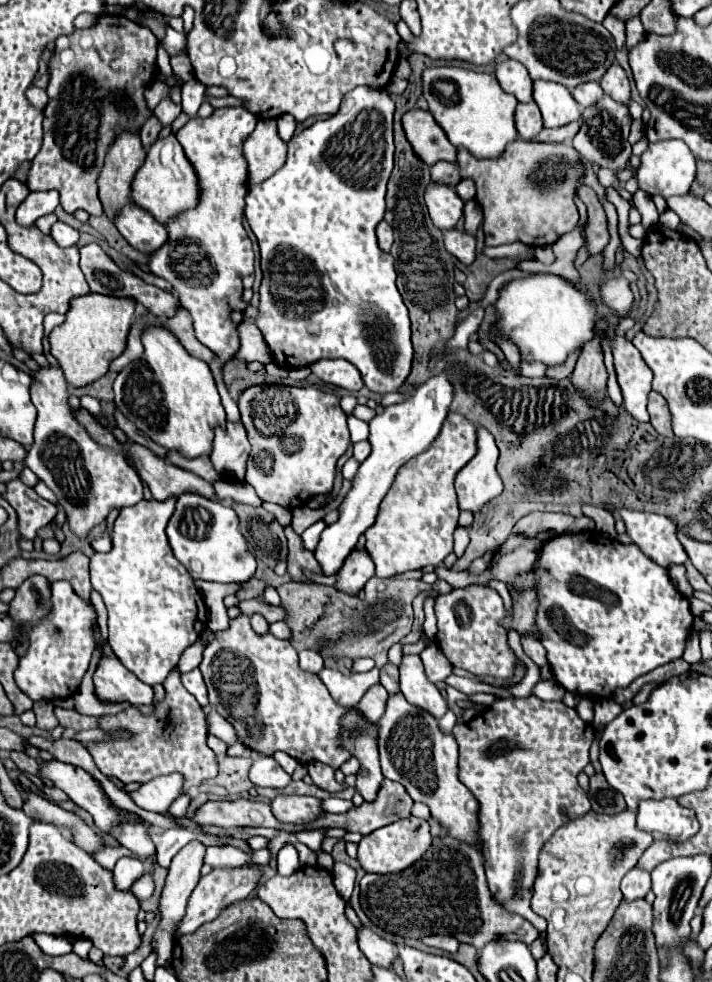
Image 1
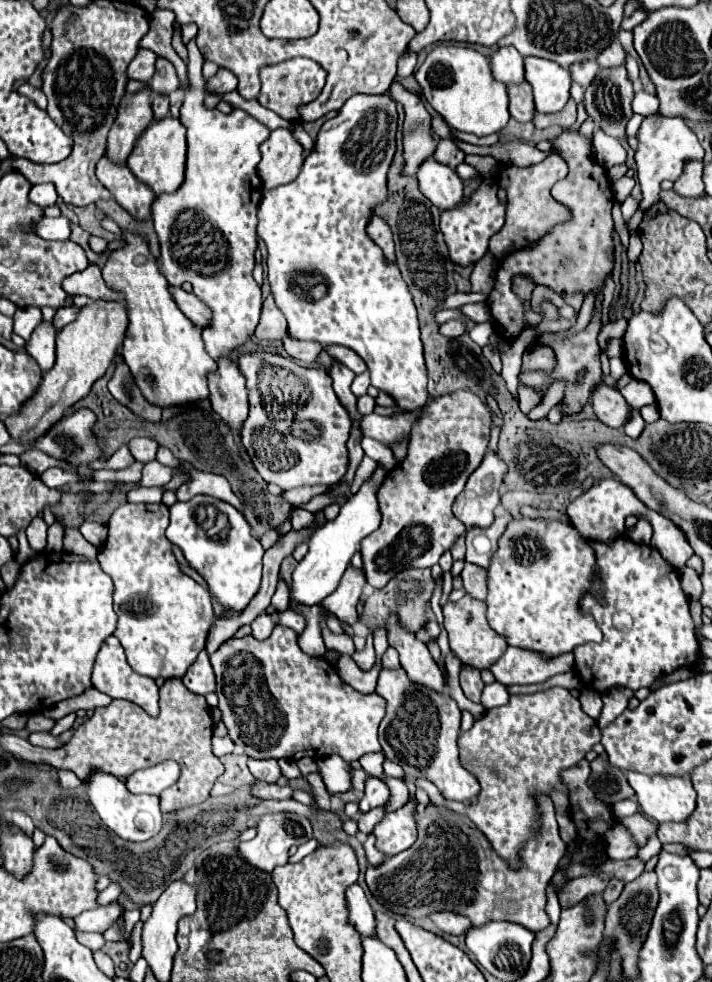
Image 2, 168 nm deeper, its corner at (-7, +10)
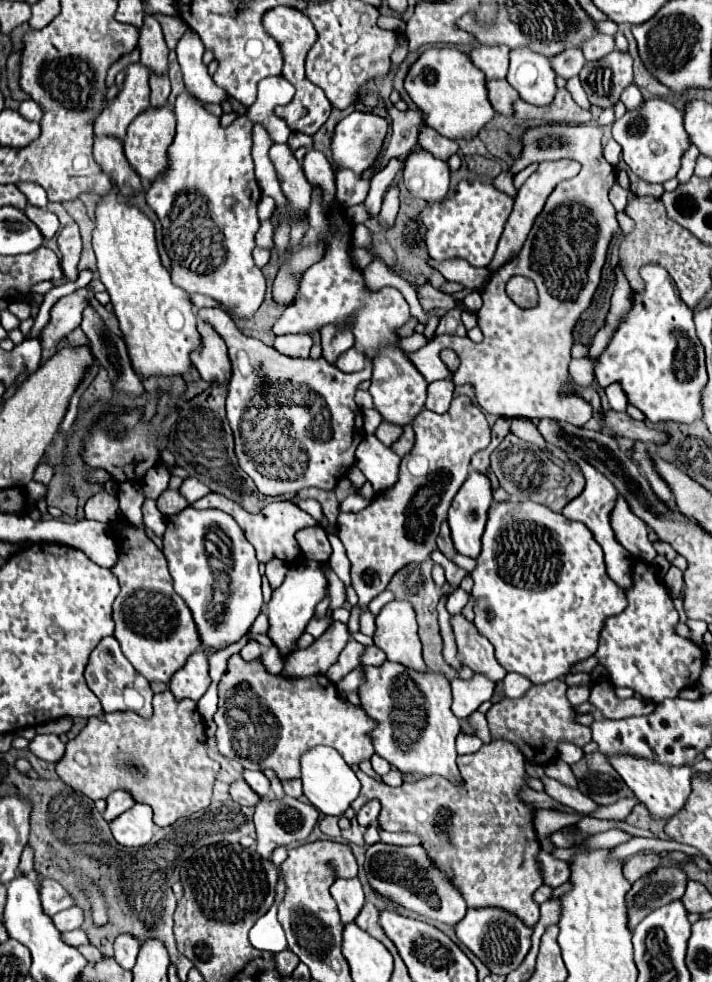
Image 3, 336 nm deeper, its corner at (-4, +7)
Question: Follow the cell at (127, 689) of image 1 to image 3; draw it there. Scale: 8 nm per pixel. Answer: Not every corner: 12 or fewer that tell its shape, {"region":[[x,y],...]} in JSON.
{"region":[[103,637],[85,679],[105,711],[153,715],[149,681]]}

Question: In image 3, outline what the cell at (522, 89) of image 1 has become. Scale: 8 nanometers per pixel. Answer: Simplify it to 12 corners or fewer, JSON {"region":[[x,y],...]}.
{"region":[[475,47],[469,57],[487,79],[505,79],[509,47]]}

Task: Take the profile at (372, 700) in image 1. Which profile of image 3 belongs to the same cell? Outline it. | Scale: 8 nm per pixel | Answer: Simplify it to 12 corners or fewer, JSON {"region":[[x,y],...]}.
{"region":[[227,661],[217,749],[301,775],[301,755],[375,753],[377,727],[325,675]]}

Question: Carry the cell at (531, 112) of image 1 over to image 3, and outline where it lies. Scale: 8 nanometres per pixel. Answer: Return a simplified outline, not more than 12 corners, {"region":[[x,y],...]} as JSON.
{"region":[[507,79],[487,81],[489,101],[499,115],[513,117],[519,93]]}

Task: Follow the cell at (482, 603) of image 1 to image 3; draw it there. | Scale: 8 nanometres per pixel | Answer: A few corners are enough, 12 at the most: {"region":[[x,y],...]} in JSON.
{"region":[[451,617],[457,655],[491,681],[505,669],[473,621]]}

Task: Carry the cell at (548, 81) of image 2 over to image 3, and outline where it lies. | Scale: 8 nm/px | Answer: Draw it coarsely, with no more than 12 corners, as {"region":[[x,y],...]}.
{"region":[[513,49],[507,81],[545,107],[557,93],[543,55]]}

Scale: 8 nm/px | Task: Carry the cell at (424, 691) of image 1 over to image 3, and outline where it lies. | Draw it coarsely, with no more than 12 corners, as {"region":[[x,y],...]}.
{"region":[[391,601],[375,617],[373,643],[387,659],[427,671],[411,603]]}

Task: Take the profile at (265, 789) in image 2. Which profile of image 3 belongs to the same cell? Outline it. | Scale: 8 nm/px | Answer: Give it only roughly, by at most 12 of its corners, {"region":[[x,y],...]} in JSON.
{"region":[[243,779],[229,787],[239,805],[255,807],[259,797]]}

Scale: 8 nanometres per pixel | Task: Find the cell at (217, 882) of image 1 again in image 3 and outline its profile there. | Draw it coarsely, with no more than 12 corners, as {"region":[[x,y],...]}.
{"region":[[293,797],[255,807],[257,853],[305,843],[319,811]]}

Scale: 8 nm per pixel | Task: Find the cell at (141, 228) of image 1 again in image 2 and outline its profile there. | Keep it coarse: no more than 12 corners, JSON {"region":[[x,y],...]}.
{"region":[[104,154],[96,176],[132,216],[150,216],[154,192]]}

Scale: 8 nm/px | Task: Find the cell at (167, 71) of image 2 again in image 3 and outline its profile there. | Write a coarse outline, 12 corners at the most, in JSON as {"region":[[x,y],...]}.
{"region":[[145,17],[141,63],[155,75],[169,73],[161,25]]}

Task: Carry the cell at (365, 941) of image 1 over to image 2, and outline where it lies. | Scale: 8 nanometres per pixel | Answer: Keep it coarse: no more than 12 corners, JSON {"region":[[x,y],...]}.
{"region":[[364,890],[346,892],[348,920],[360,936],[376,936],[374,910]]}

